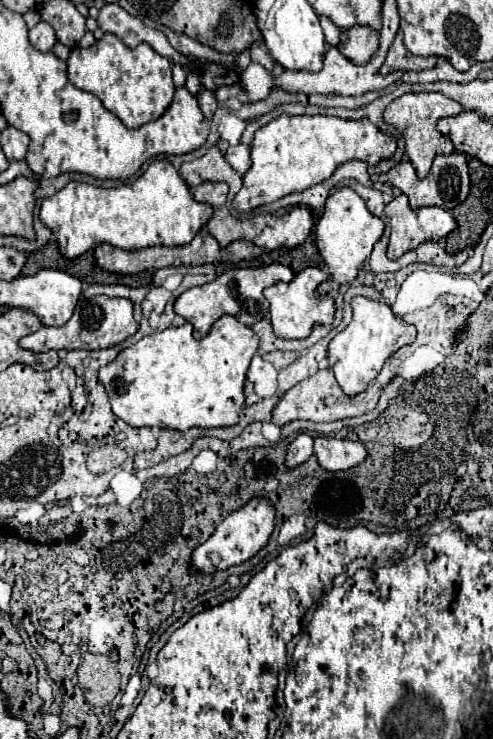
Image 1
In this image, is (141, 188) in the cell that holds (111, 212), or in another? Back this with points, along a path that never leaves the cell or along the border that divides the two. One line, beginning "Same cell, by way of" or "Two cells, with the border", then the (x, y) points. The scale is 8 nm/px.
Same cell, by way of (126, 202)

